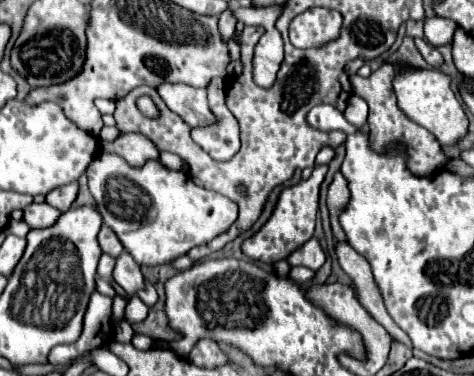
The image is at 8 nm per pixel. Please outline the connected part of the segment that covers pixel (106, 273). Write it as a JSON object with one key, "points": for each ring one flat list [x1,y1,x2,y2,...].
{"points":[[102,254,102,258,100,258,100,262,98,262,98,274,102,276,102,278,112,278,112,270,114,270,114,264,116,264,116,258,112,258,112,256,108,256,108,254]]}

